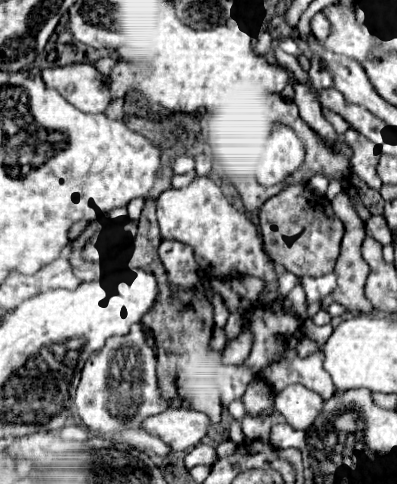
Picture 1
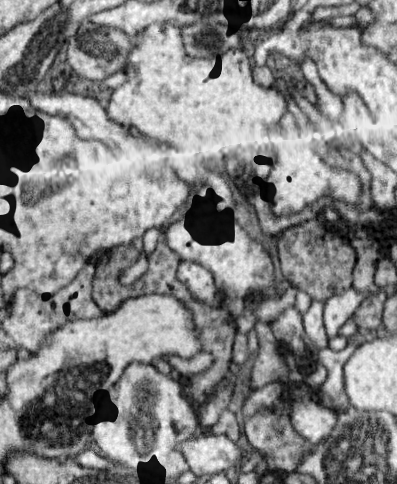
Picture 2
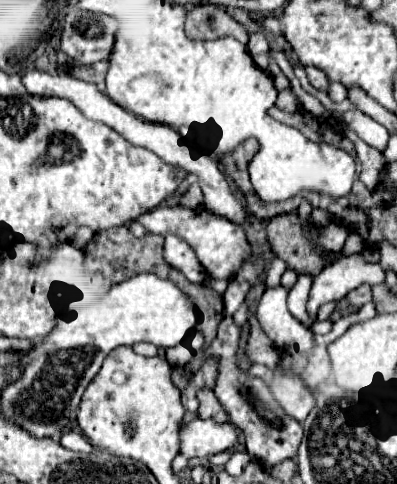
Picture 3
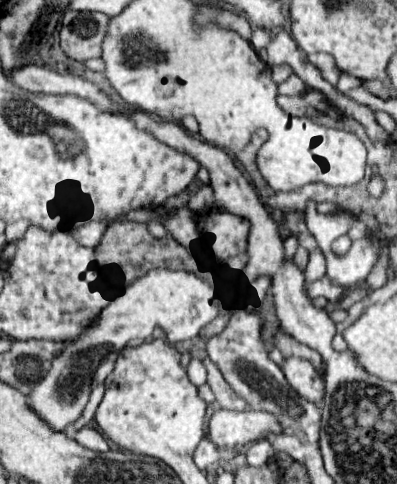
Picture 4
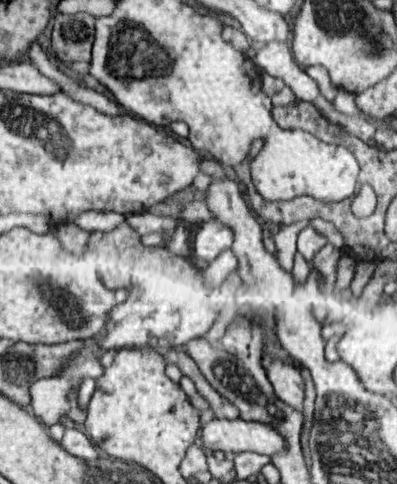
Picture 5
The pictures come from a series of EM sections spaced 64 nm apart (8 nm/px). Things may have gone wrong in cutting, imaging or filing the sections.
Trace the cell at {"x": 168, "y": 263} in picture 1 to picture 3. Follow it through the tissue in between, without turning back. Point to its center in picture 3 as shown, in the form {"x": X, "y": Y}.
{"x": 178, "y": 254}

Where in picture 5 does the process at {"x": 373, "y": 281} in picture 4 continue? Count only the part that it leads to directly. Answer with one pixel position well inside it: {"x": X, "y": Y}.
{"x": 364, "y": 274}

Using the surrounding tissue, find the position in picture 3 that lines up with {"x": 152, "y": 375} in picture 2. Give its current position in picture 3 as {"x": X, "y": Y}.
{"x": 137, "y": 359}

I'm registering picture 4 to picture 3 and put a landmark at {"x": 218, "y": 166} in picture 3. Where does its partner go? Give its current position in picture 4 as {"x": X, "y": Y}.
{"x": 224, "y": 157}

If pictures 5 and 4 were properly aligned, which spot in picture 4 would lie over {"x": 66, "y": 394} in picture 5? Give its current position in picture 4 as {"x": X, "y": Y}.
{"x": 77, "y": 391}

